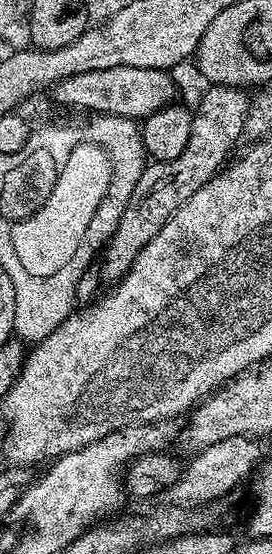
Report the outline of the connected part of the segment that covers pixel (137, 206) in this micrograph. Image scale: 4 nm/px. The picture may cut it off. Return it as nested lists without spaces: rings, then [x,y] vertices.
[[[210,85],[207,90],[193,110],[187,148],[183,148],[183,153],[175,156],[175,160],[150,161],[139,176],[139,184],[135,184],[135,192],[131,192],[131,200],[127,200],[127,208],[123,208],[123,216],[119,216],[115,232],[100,255],[101,278],[108,284],[115,284],[128,272],[135,256],[139,256],[139,252],[159,236],[163,224],[167,224],[167,220],[226,165],[237,140],[242,139],[250,95],[236,86]]]

